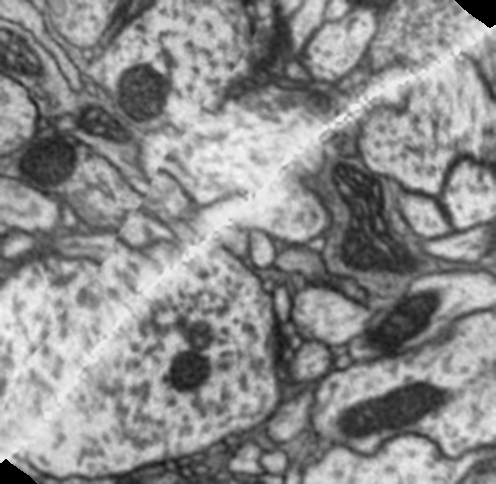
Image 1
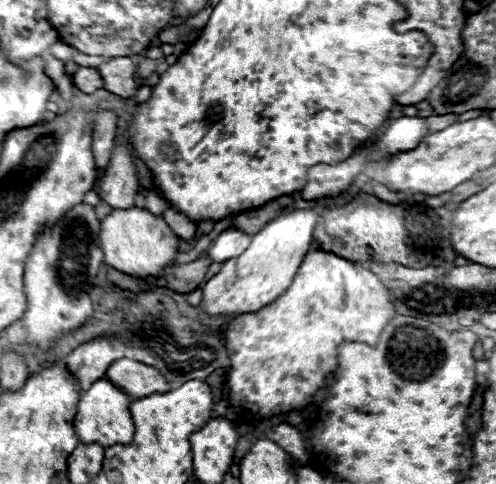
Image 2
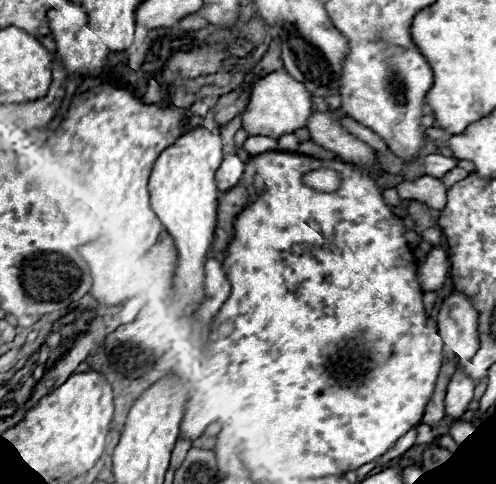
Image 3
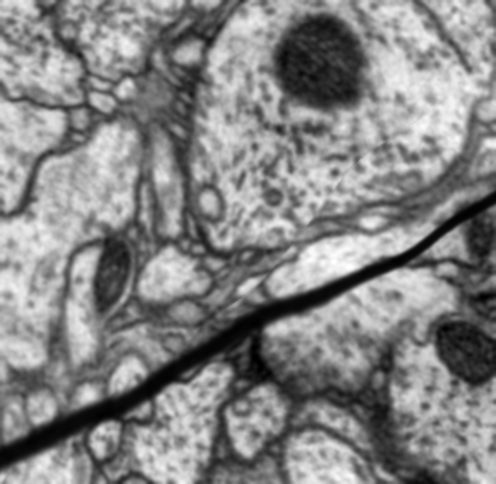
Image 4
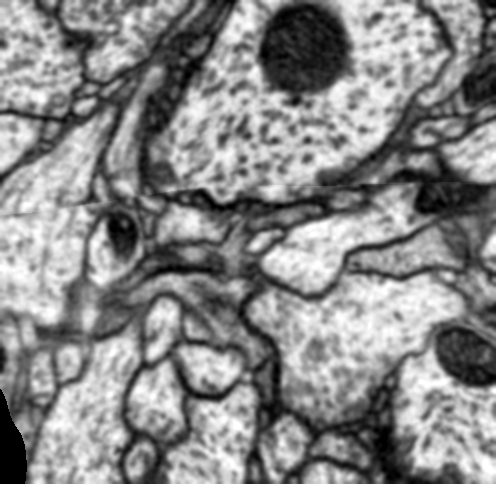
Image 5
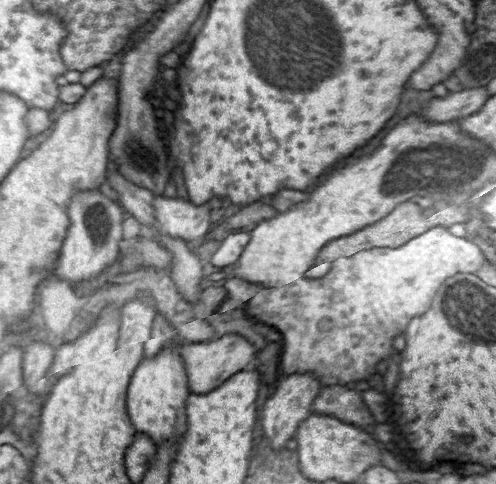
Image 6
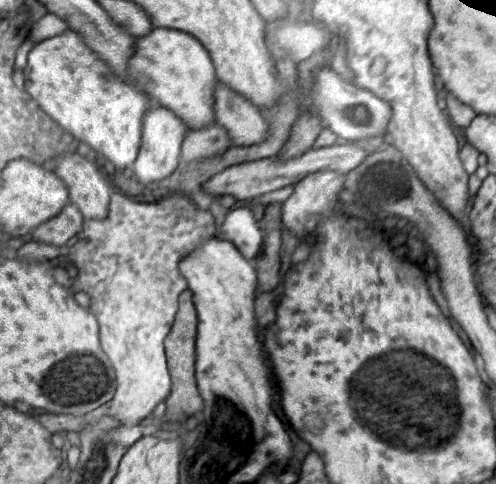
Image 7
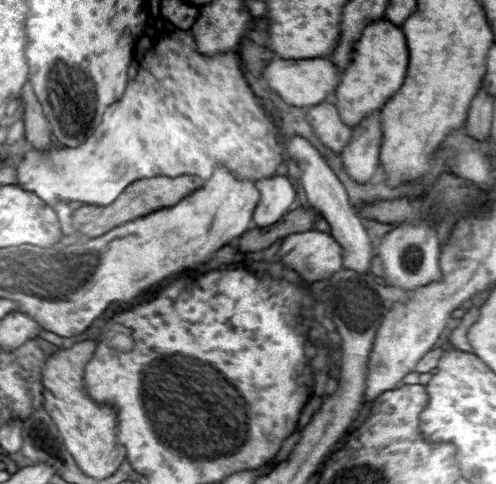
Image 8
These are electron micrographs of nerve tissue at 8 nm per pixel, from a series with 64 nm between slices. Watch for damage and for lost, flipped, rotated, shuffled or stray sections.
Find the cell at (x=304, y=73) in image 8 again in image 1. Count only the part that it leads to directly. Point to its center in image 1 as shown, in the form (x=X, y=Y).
(x=423, y=214)

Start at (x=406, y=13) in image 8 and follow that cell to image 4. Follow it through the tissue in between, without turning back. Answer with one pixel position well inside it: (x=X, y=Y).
(x=102, y=442)

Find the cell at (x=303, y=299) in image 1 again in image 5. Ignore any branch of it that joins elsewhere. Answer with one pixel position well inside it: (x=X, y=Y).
(x=181, y=224)

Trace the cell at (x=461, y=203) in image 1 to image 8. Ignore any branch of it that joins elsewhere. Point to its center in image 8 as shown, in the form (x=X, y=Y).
(x=377, y=62)

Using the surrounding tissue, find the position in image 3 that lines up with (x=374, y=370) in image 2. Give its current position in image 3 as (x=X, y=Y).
(x=58, y=235)

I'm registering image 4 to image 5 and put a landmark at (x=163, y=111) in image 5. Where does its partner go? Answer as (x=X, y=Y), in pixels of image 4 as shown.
(x=190, y=128)

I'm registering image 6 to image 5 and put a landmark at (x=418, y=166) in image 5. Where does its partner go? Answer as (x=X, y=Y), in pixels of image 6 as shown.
(x=430, y=149)

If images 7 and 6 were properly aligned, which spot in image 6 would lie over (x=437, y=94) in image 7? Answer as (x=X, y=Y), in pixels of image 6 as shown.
(x=30, y=153)

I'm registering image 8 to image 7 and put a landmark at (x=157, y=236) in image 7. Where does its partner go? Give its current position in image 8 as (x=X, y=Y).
(x=227, y=116)

